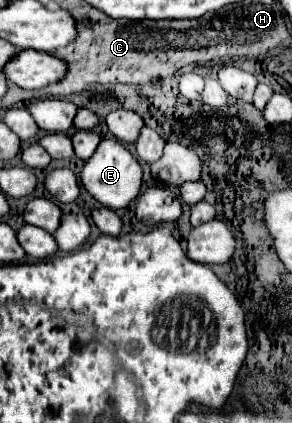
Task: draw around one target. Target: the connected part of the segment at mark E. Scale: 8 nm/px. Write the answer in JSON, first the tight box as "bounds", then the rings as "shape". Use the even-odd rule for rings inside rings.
{"bounds":[81,138,143,210],"shape":[[[103,138],[95,154],[85,162],[83,172],[81,172],[81,184],[83,188],[105,208],[119,210],[127,208],[141,192],[143,184],[143,168],[141,164],[131,156],[129,150],[125,150],[117,140],[107,140]]]}

